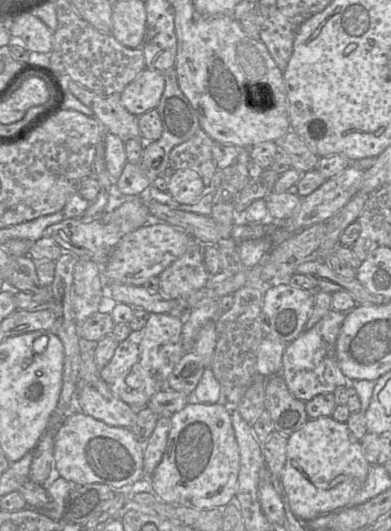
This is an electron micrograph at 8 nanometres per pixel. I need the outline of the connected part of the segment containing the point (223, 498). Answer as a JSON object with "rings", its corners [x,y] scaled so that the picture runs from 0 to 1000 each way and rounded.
{"rings":[[[486,755],[437,783],[437,808],[414,868],[389,895],[389,915],[425,947],[496,959],[570,957],[601,942],[614,851],[578,759]]]}

